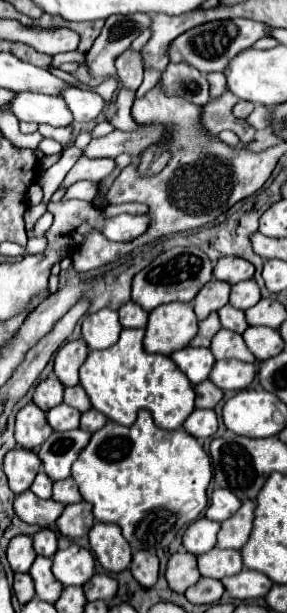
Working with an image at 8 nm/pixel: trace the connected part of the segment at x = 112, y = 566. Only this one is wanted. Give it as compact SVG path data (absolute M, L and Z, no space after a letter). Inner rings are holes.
M95 523L89 531L89 543L97 557L97 561L111 573L121 573L131 563L131 547L119 525L111 523Z

